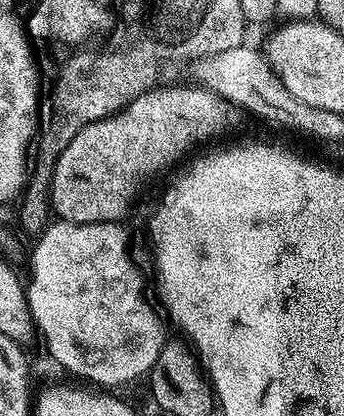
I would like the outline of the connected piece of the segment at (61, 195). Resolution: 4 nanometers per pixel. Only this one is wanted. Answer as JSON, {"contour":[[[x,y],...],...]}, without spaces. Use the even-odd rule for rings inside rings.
{"contour":[[[194,85],[165,86],[141,92],[131,103],[125,104],[124,107],[115,114],[105,116],[103,120],[93,121],[85,125],[84,128],[73,137],[73,141],[66,146],[65,151],[61,153],[58,161],[55,163],[55,172],[52,175],[50,187],[50,210],[65,223],[122,224],[124,222],[123,218],[130,213],[131,206],[135,203],[135,198],[142,193],[143,186],[145,186],[150,179],[155,179],[162,171],[169,170],[186,151],[191,151],[198,145],[199,139],[211,139],[214,135],[221,134],[223,126],[225,126],[226,123],[231,127],[237,126],[239,123],[239,115],[241,116],[240,108],[234,105],[229,106],[226,99],[222,99],[217,93],[207,91],[203,87],[196,87]]]}

